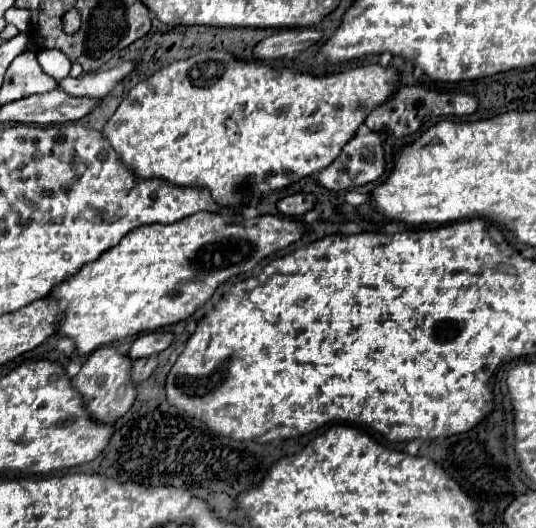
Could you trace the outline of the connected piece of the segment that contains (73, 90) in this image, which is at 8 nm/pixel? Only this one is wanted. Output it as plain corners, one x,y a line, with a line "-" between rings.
124,62
108,72
98,72
98,74
84,74
80,78
70,78
66,76
64,80
58,82
58,90
70,94
70,96
88,96
88,98
100,98
106,96
112,86
122,80
128,72
132,70
132,62

